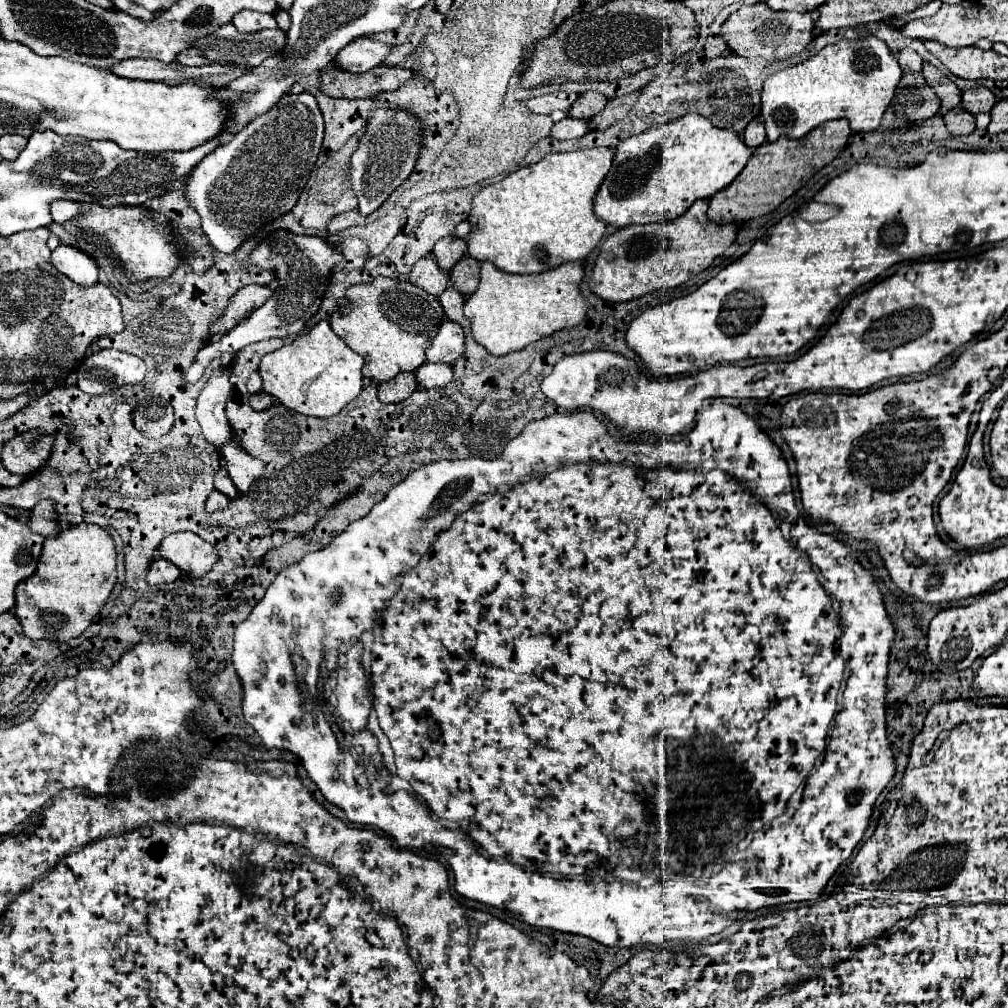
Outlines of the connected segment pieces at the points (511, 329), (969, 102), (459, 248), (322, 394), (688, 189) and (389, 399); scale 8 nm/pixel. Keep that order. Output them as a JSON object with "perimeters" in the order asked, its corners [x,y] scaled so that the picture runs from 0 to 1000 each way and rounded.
{"perimeters":[[[[565,259],[532,273],[498,271],[488,261],[478,261],[476,283],[460,303],[460,313],[468,320],[472,340],[488,352],[502,352],[516,348],[550,328],[577,320],[583,309],[583,297],[575,291],[577,275],[579,265],[575,259]]],[[[966,86],[954,92],[954,106],[964,114],[978,112],[986,104],[988,104],[988,94],[978,86]]],[[[444,233],[433,241],[429,253],[438,267],[446,269],[462,253],[462,239],[456,235]]],[[[317,318],[306,330],[294,334],[276,348],[262,352],[256,370],[262,376],[262,390],[276,394],[286,406],[310,414],[335,412],[359,388],[361,356],[351,350],[329,326],[325,318]]],[[[683,112],[661,124],[653,124],[639,132],[627,134],[611,146],[607,168],[601,174],[589,197],[589,209],[593,217],[609,225],[621,225],[629,221],[669,219],[671,215],[681,211],[690,197],[704,197],[712,189],[722,186],[740,166],[744,156],[746,148],[740,146],[740,142],[732,132],[724,128],[714,128],[692,112]]],[[[397,370],[391,376],[377,380],[375,384],[375,396],[379,400],[397,400],[401,396],[405,396],[411,388],[415,386],[413,380],[413,370]]]]}

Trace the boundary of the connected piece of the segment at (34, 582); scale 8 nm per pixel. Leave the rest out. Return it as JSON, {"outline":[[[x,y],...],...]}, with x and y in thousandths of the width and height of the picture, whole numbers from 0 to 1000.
{"outline":[[[79,519],[69,525],[63,525],[58,533],[46,535],[38,564],[32,572],[22,576],[16,582],[16,602],[14,610],[24,622],[24,630],[30,634],[48,634],[48,636],[67,636],[81,630],[89,618],[99,610],[107,590],[115,580],[115,545],[109,529],[97,521]]]}

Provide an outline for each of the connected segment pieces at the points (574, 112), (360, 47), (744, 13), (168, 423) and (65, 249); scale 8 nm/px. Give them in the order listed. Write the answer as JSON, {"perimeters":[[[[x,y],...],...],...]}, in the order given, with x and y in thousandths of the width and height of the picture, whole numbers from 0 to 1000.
{"perimeters":[[[[581,90],[581,92],[577,92],[571,98],[571,102],[565,108],[565,114],[569,118],[581,118],[583,120],[583,118],[587,118],[587,114],[591,114],[591,112],[595,112],[599,108],[601,100],[603,98],[597,92],[593,92],[593,90]]],[[[369,37],[353,39],[333,55],[329,64],[337,66],[345,72],[361,72],[361,70],[367,70],[367,68],[379,64],[381,59],[385,57],[385,53],[389,51],[389,47],[391,45],[373,41]]],[[[760,3],[738,5],[716,25],[716,37],[722,47],[738,59],[750,57],[784,57],[802,47],[808,39],[808,21],[812,19],[812,11],[790,13],[790,11],[766,11]]],[[[157,394],[141,396],[131,408],[133,424],[147,436],[165,432],[173,422],[173,410],[167,398]]],[[[60,243],[52,249],[50,261],[62,273],[65,273],[69,279],[73,279],[81,285],[89,285],[89,283],[97,281],[97,263],[83,249],[77,249],[67,243]]]]}

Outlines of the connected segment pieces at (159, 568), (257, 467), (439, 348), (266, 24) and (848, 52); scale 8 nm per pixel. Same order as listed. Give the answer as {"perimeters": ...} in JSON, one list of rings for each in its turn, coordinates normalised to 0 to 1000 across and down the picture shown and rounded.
{"perimeters":[[[[155,555],[151,557],[149,564],[147,564],[147,570],[145,570],[145,576],[147,580],[159,580],[159,578],[171,578],[179,572],[179,566],[177,563],[173,563],[171,559],[165,559],[165,555]]],[[[224,439],[224,443],[218,443],[218,451],[224,457],[224,467],[234,481],[238,489],[246,489],[250,477],[260,471],[262,459],[248,453],[236,439]]],[[[442,318],[435,332],[431,334],[429,342],[423,346],[423,354],[429,360],[444,360],[450,362],[454,358],[454,354],[460,350],[460,326],[450,320],[450,318]]],[[[240,11],[240,13],[232,15],[230,25],[238,33],[252,33],[252,31],[258,31],[258,29],[272,29],[272,27],[276,27],[274,21],[272,21],[272,15],[250,13],[250,11]]],[[[869,37],[835,39],[831,43],[819,45],[815,51],[812,51],[802,61],[798,61],[790,66],[780,66],[780,68],[764,74],[758,80],[754,110],[758,116],[762,140],[770,140],[776,134],[780,134],[784,138],[794,138],[800,132],[804,132],[808,126],[815,124],[817,120],[825,120],[825,118],[841,118],[843,128],[847,132],[865,130],[873,124],[875,112],[883,104],[893,76],[895,76],[895,68],[891,64],[891,59],[883,53],[881,45]]]]}

